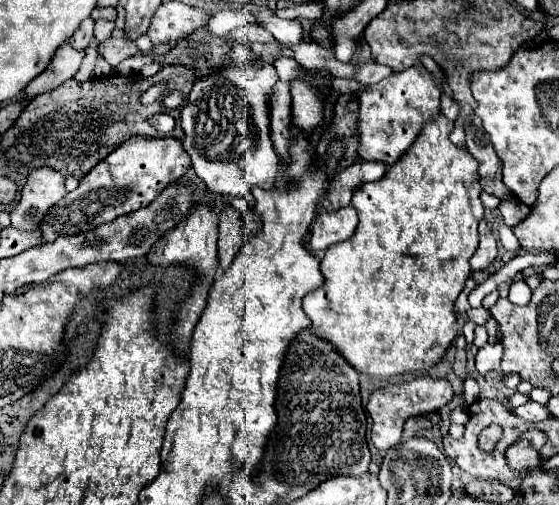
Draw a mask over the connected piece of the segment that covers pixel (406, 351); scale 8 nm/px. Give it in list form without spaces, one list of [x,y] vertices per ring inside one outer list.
[[[439,113],[433,121],[429,121],[427,125],[423,125],[419,137],[415,139],[415,143],[411,145],[411,149],[407,153],[401,155],[401,159],[397,163],[393,163],[385,177],[375,181],[375,183],[365,183],[361,185],[355,193],[353,193],[353,207],[359,213],[359,225],[355,235],[349,241],[331,245],[321,261],[321,273],[325,277],[323,285],[317,287],[313,293],[305,295],[303,299],[303,309],[313,325],[313,331],[317,333],[317,337],[325,337],[325,341],[329,341],[331,345],[335,345],[339,349],[339,353],[359,371],[359,373],[367,373],[369,377],[381,377],[381,379],[389,379],[393,375],[401,375],[401,373],[409,373],[409,371],[427,371],[431,369],[435,363],[439,363],[439,359],[445,355],[449,343],[457,337],[459,333],[459,325],[457,325],[457,315],[455,315],[455,299],[459,297],[459,293],[465,287],[465,281],[471,275],[471,265],[469,259],[471,255],[477,251],[479,245],[479,233],[477,233],[477,225],[483,219],[483,203],[481,203],[481,185],[479,185],[479,163],[475,161],[475,157],[463,149],[457,147],[449,141],[449,133],[453,129],[453,121],[449,121],[443,113]]]

